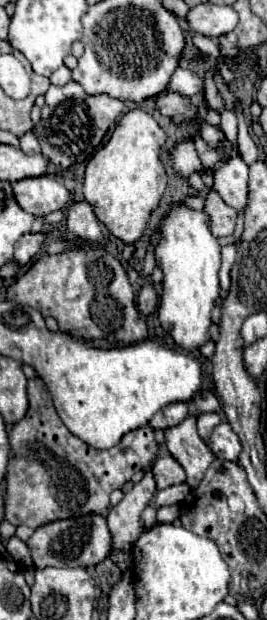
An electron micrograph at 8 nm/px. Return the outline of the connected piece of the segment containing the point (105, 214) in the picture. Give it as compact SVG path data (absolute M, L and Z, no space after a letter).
M131 110L121 118L111 140L87 162L83 182L85 200L93 206L95 216L107 226L107 230L125 244L135 244L143 236L147 222L165 192L167 176L161 164L165 138L163 128L153 116L141 110Z

